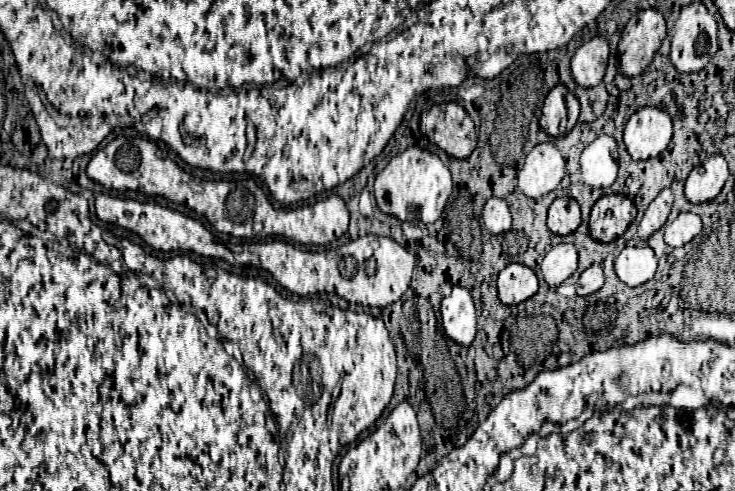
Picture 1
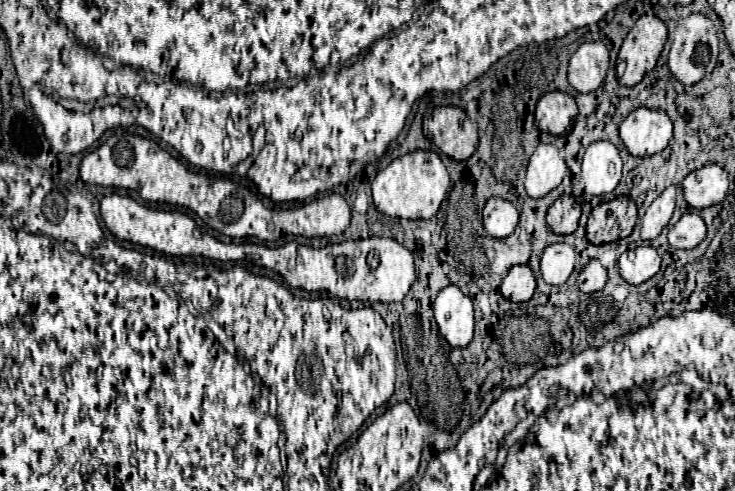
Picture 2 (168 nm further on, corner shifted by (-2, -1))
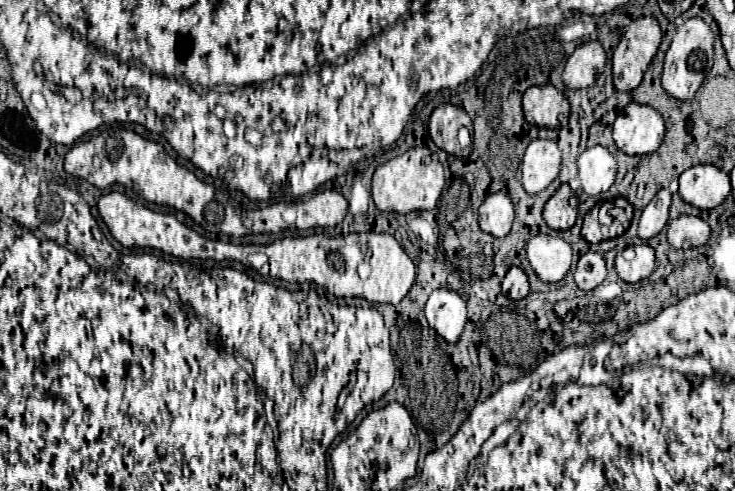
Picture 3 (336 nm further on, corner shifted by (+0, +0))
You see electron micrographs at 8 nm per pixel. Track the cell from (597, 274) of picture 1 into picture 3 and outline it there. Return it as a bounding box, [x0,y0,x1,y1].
[575,251,607,291]

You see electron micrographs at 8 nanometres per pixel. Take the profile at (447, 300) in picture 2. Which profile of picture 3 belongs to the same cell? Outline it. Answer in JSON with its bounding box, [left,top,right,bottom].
[425,289,467,343]

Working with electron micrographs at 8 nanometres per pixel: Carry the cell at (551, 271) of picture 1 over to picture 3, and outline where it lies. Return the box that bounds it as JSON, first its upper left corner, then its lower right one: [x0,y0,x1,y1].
[525,233,571,283]

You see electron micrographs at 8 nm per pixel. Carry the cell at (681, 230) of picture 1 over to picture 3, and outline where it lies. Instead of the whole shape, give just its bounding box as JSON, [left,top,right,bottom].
[667,215,711,249]

